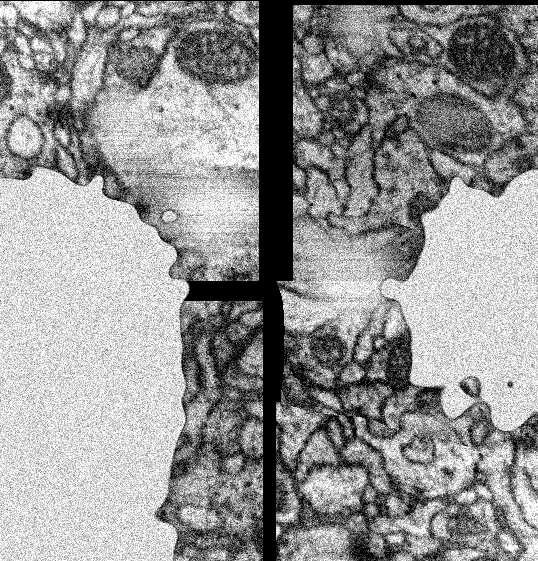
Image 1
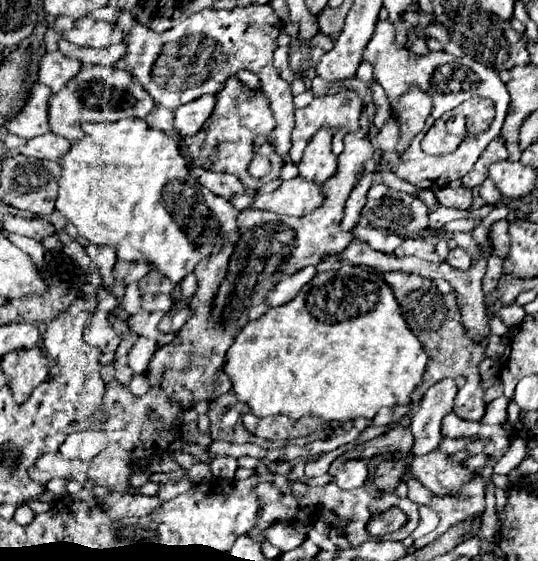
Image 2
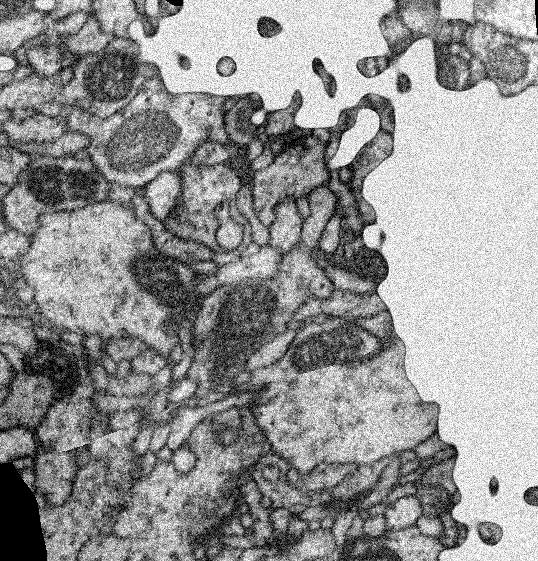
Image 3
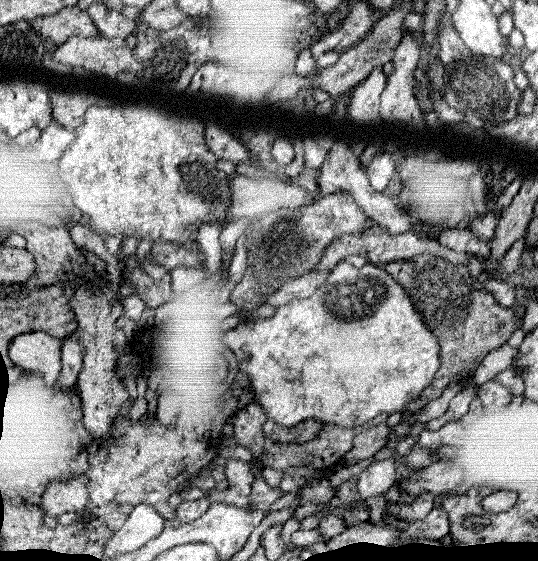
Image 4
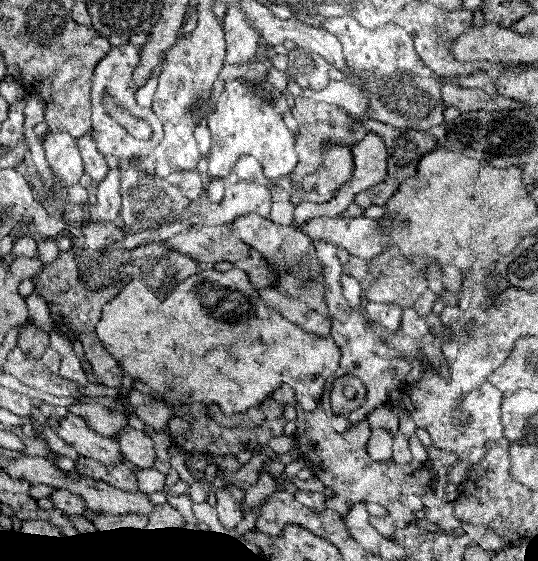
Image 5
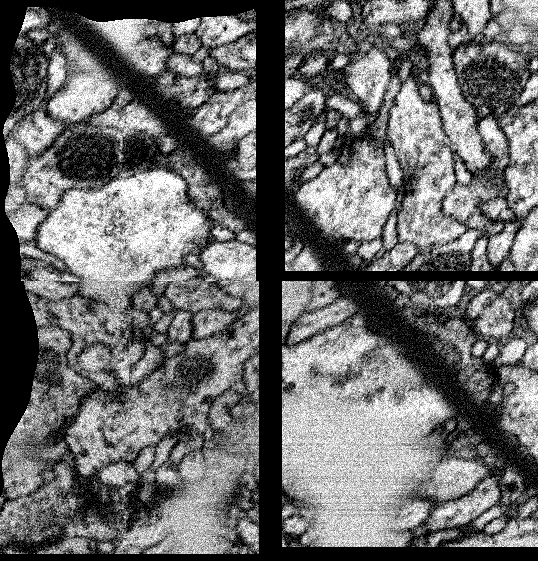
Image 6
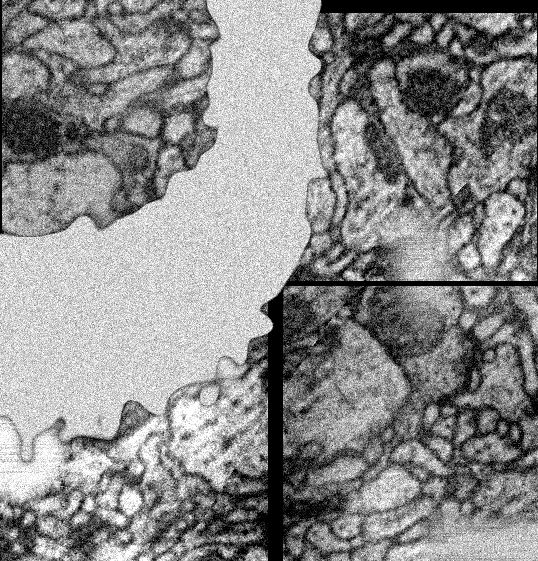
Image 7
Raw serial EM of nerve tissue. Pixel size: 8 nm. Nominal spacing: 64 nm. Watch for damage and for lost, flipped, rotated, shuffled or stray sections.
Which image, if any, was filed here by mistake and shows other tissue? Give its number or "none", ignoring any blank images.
none

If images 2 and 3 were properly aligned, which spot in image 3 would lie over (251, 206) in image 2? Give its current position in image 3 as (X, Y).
(226, 273)

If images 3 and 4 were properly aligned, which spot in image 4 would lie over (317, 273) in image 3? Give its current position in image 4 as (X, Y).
(362, 210)

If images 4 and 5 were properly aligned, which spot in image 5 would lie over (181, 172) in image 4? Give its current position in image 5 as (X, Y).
(411, 223)

